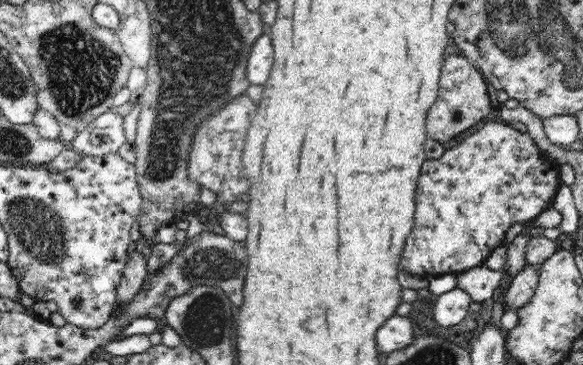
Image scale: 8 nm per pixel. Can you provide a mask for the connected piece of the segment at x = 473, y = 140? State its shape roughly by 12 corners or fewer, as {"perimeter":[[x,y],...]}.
{"perimeter":[[488,121],[426,159],[400,266],[486,264],[560,163]]}

